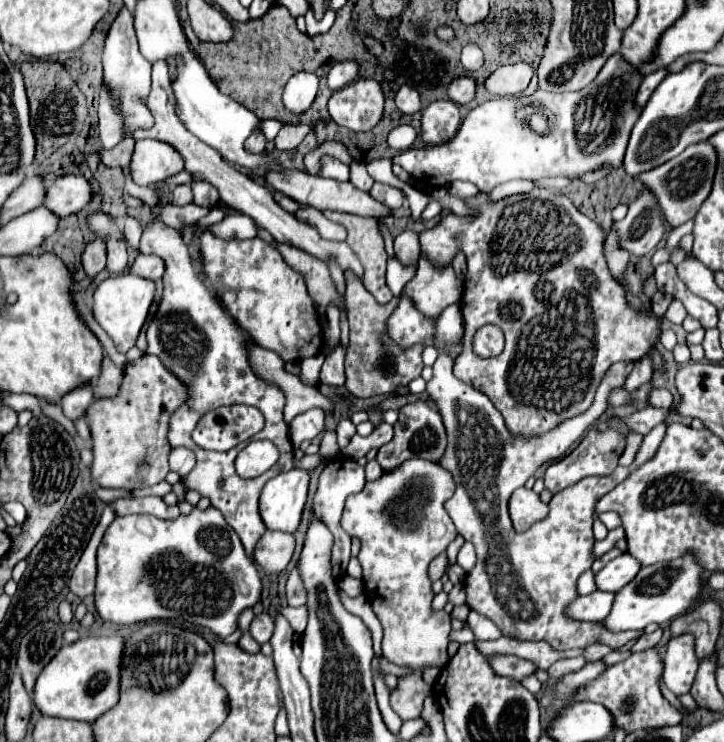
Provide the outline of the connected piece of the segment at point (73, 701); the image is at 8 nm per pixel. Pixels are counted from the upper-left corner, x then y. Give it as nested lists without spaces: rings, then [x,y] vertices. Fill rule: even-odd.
[[[123,635],[83,637],[71,645],[63,645],[39,673],[33,687],[33,705],[45,717],[93,723],[117,703],[121,655]]]

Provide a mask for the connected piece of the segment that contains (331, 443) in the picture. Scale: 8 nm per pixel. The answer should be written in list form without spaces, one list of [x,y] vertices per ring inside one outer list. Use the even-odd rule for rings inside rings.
[[[325,431],[321,445],[319,445],[319,455],[321,457],[333,457],[339,453],[339,445],[337,445],[337,433],[335,431]]]

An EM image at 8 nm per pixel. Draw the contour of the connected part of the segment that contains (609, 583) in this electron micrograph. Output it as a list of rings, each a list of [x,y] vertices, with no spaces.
[[[625,553],[613,561],[609,561],[599,573],[595,573],[595,585],[599,591],[617,593],[621,587],[625,587],[641,569],[641,563]]]

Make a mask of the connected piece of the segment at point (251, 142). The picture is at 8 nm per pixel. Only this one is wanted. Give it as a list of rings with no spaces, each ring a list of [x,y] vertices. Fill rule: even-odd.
[[[255,131],[255,133],[245,141],[245,149],[247,149],[249,153],[261,153],[261,151],[265,151],[265,143],[267,143],[267,139],[265,139],[259,131]]]

